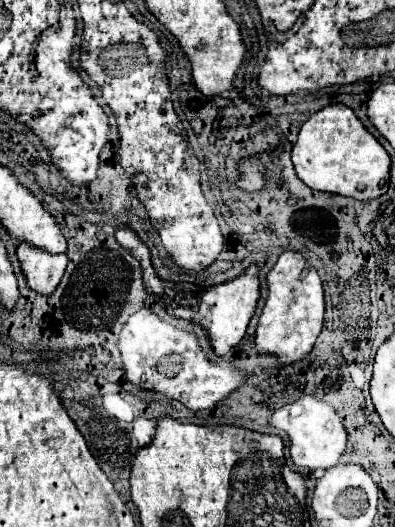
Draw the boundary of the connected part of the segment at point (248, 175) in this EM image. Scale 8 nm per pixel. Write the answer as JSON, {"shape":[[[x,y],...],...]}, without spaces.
{"shape":[[[245,160],[239,166],[239,186],[247,192],[255,192],[263,188],[263,174],[265,174],[265,166],[261,160]]]}

